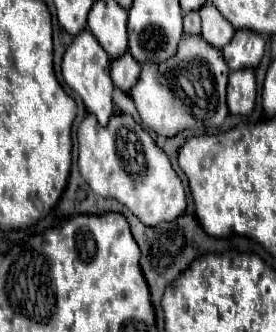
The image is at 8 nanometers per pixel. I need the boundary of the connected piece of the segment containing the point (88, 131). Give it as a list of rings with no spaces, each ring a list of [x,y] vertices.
[[[87,114],[77,130],[77,142],[79,172],[97,196],[123,202],[145,226],[175,220],[185,212],[187,200],[181,178],[171,168],[167,154],[131,116],[113,114],[103,128],[93,114]]]

